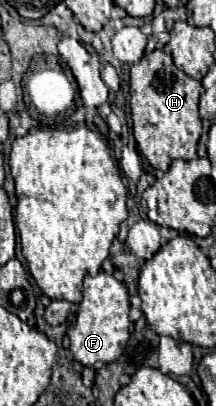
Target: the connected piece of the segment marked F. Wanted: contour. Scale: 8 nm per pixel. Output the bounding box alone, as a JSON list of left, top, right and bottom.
[67,272,129,368]

